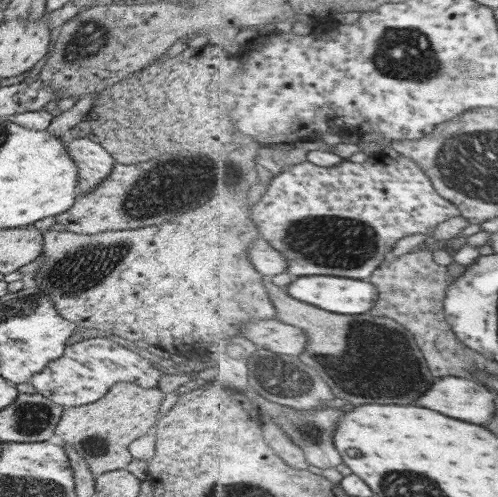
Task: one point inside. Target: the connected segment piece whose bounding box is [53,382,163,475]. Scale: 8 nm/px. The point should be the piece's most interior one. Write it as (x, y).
(100, 432)

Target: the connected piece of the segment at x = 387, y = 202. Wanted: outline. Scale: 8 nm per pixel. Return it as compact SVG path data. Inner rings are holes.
M386 153L383 158L369 158L364 163L359 164L344 160L340 165L332 167L319 166L306 160L304 163L297 163L296 165L286 167L282 171L279 171L276 176L269 181L266 192L267 194L262 195L263 200L255 206L253 216L255 216L255 222L257 222L259 230L261 230L261 234L265 234L265 238L267 238L281 254L285 254L285 258L289 260L287 273L292 276L293 279L303 276L326 275L363 281L369 280L386 260L386 256L394 250L394 246L399 240L415 234L427 233L427 235L430 236L432 232L435 232L435 228L437 228L441 222L447 222L449 218L455 218L455 216L462 216L462 210L454 202L443 198L439 194L430 176L421 168L421 165L401 154L389 156L388 153Z

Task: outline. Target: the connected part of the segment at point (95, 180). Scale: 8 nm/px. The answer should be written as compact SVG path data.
M63 137L66 153L78 168L78 188L81 193L88 193L111 172L114 158L95 141L79 137Z

